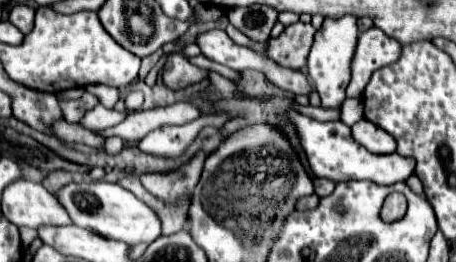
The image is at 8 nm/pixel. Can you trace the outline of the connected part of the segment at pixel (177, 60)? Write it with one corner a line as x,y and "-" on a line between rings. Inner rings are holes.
169,53
163,67
163,81
171,89
183,89
195,81
201,81
203,77
207,77
207,73
209,71
191,65
189,59
185,59
183,55

